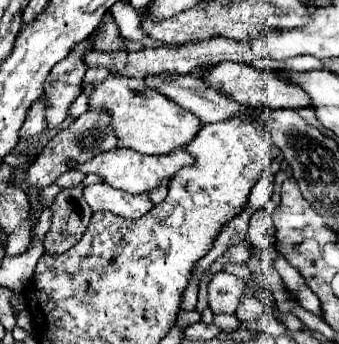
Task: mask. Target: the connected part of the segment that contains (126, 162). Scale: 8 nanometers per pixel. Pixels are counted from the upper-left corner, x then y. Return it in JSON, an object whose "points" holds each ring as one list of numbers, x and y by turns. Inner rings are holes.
{"points":[[116,147,112,151,96,155,94,159,90,159,82,165,78,165,78,163,72,163,72,165,86,175,96,173,112,187,136,195,136,193,148,193,148,191,160,187,160,183,164,179,172,179,182,167,192,165,192,163,194,163,194,159,190,157,190,153,186,149,178,149,172,155,140,155,138,151,128,151,128,147]]}

